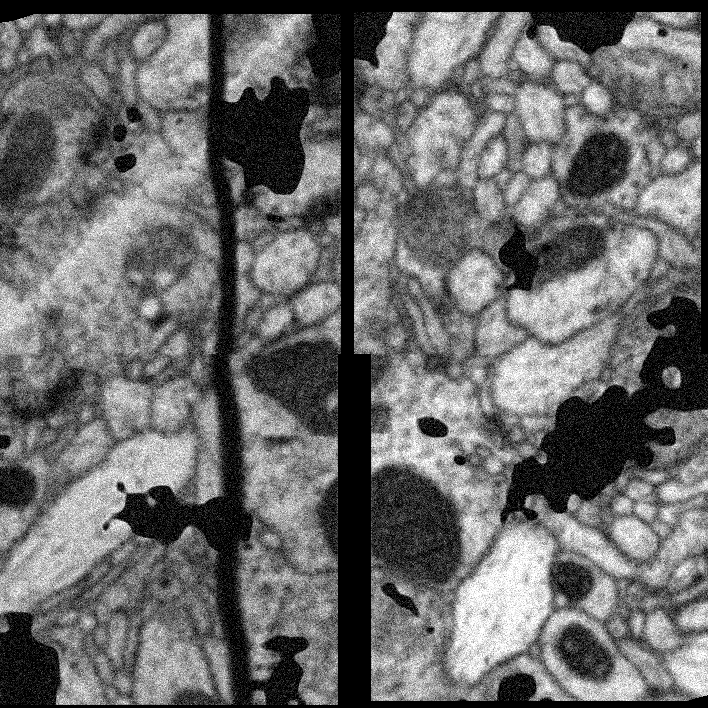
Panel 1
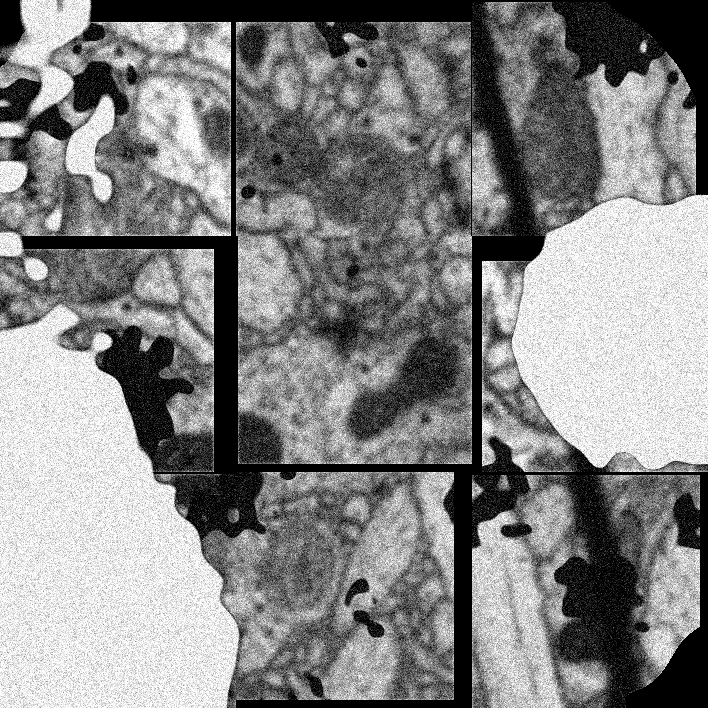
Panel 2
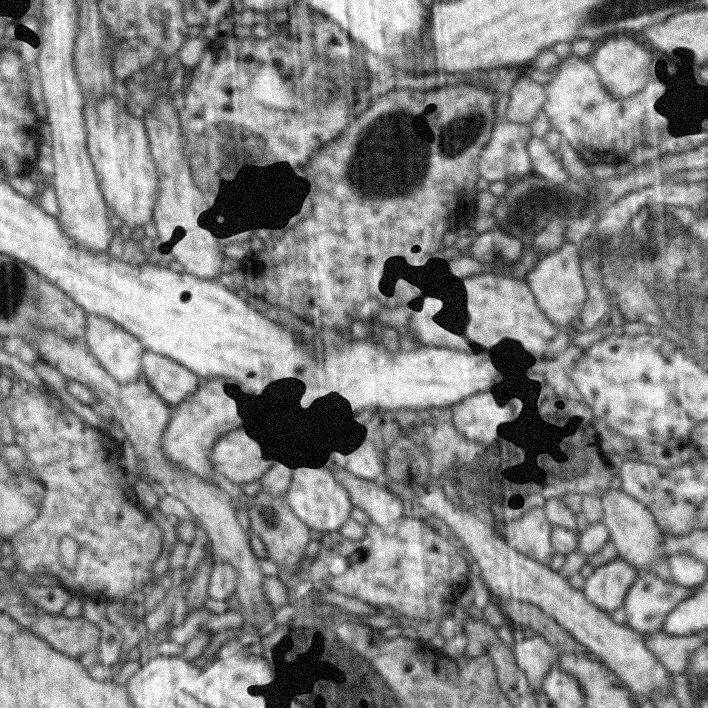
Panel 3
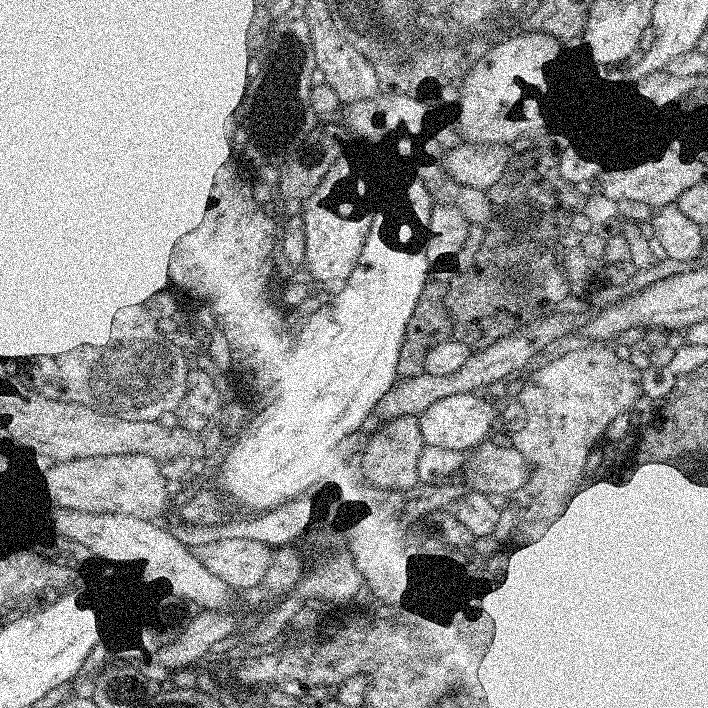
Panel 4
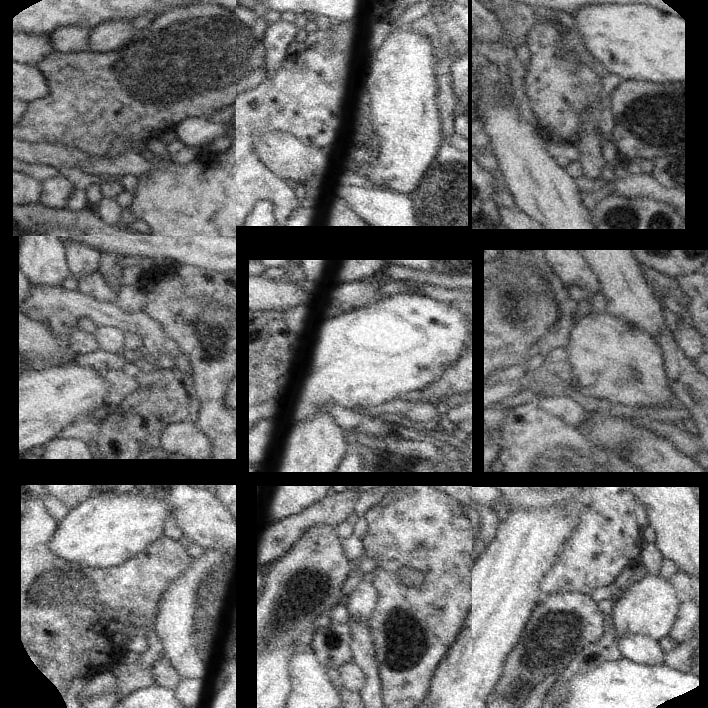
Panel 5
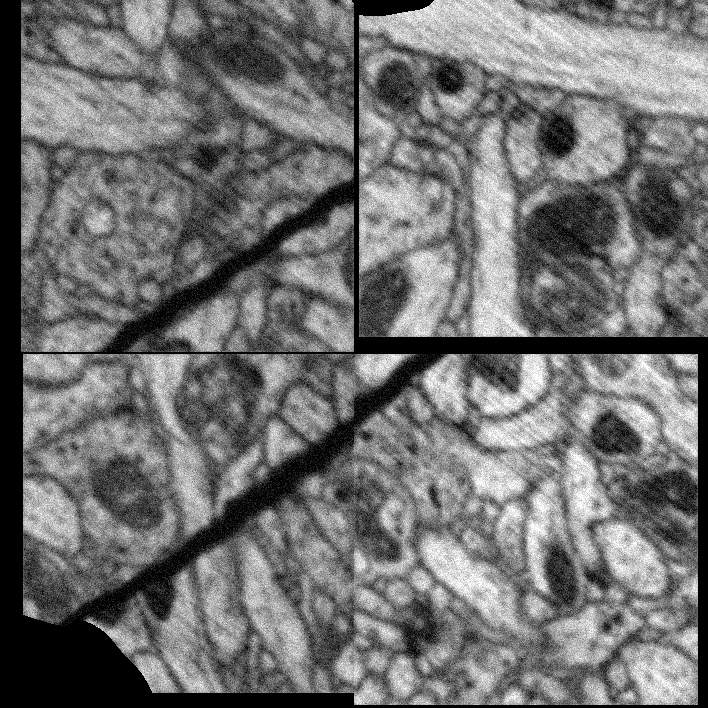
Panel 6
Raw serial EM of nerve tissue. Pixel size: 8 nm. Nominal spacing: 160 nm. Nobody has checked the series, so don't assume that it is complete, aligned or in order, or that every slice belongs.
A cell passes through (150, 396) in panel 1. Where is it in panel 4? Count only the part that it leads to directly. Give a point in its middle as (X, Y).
(241, 562)

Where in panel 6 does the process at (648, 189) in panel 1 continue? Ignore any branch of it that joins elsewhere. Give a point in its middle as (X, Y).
(667, 682)

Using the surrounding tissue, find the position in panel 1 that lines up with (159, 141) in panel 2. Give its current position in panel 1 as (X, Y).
(618, 287)

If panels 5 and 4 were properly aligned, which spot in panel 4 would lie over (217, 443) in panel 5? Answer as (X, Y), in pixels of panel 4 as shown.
(464, 171)

